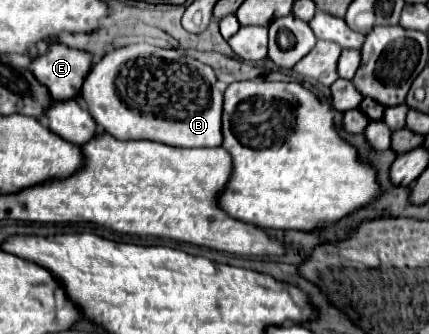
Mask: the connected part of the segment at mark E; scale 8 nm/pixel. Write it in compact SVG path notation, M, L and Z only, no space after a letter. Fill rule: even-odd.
M50 43L44 55L32 57L32 75L48 87L50 95L66 101L80 93L84 75L90 69L90 55L60 43Z

